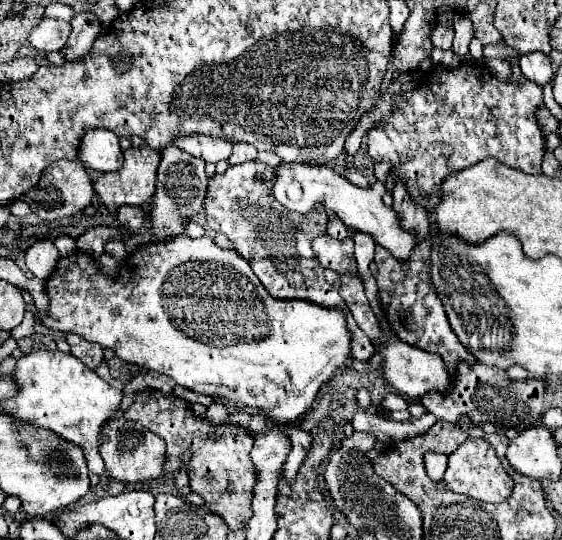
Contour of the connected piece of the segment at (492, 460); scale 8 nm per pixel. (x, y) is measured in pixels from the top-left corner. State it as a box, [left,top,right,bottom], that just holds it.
[443,438,513,502]

